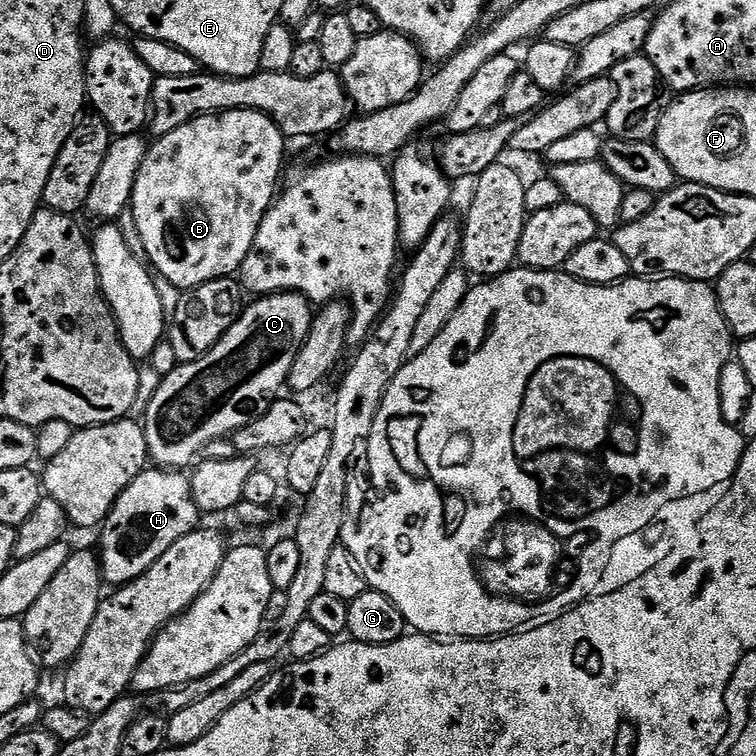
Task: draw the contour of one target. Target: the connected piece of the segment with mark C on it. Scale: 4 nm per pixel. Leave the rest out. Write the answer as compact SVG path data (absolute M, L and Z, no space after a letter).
M276 292L273 296L253 299L207 354L198 360L180 362L172 373L163 377L142 419L151 463L165 470L187 469L207 444L231 437L242 426L254 422L254 418L266 414L277 399L276 391L287 385L290 366L294 366L294 358L298 358L310 334L313 315L313 305L300 292Z

